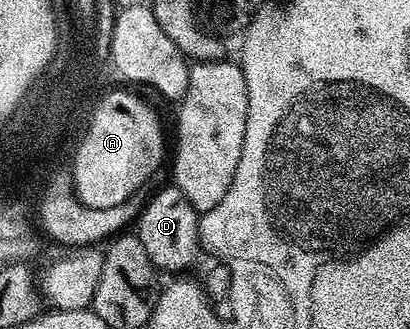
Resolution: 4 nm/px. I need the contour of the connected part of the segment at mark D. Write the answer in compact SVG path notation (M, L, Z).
M169 188L160 190L151 201L149 198L145 202L136 221L136 236L144 243L144 251L148 251L148 259L155 270L182 273L192 268L204 254L202 239L198 236L200 215L179 189Z

